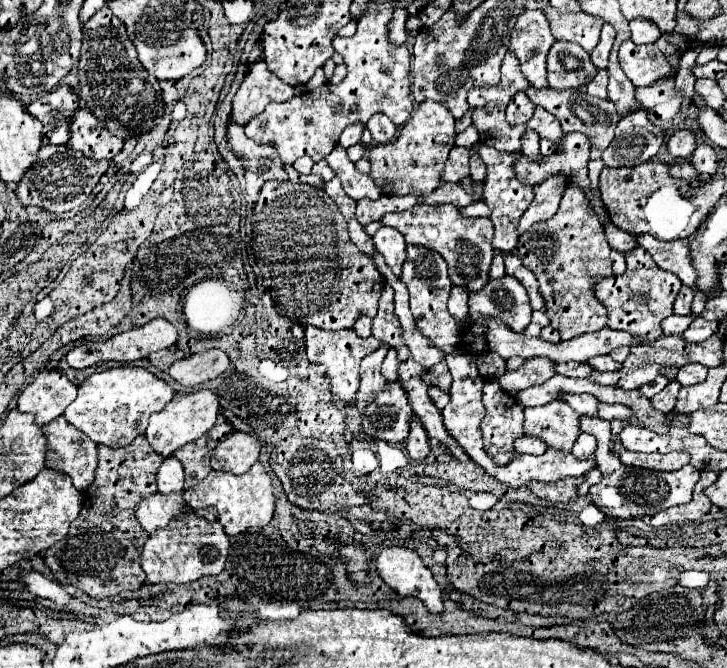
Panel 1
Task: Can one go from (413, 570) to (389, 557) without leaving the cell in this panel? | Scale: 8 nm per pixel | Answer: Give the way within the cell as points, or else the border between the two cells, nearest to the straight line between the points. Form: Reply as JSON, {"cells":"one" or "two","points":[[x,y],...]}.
{"cells":"one","points":[[404,565]]}

